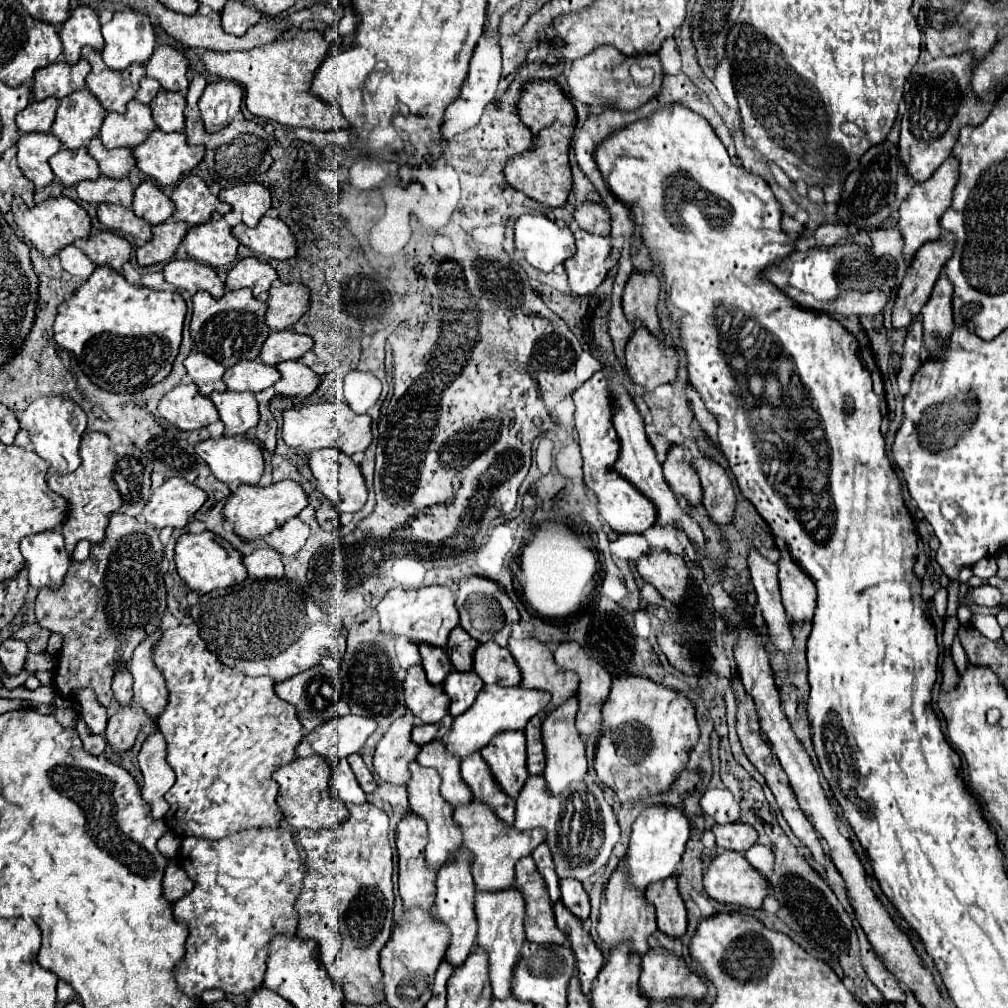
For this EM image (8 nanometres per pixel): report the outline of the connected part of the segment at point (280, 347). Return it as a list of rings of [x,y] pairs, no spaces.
[[[293,331],[271,333],[261,347],[259,359],[265,365],[277,365],[289,359],[301,359],[313,347],[313,339],[307,335],[299,335]]]

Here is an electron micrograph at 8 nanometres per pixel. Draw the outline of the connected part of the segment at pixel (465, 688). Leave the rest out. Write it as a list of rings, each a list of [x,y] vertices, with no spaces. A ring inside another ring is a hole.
[[[453,671],[443,683],[443,689],[445,689],[447,697],[451,699],[449,713],[453,717],[465,713],[473,705],[481,687],[483,687],[483,681],[473,671],[469,671],[469,673]]]

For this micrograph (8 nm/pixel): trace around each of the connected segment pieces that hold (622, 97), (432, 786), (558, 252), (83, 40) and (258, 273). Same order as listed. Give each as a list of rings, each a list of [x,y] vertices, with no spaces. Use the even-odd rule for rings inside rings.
[[[601,45],[597,49],[593,49],[589,55],[575,59],[571,67],[565,69],[565,77],[567,77],[567,85],[569,85],[569,97],[583,101],[587,105],[615,105],[619,109],[637,109],[643,103],[647,103],[647,99],[651,99],[651,95],[655,95],[661,87],[661,77],[663,77],[663,69],[659,63],[657,55],[637,55],[637,57],[627,57],[623,53],[619,53],[615,47],[611,45]],[[634,64],[632,74],[629,75],[629,67]],[[647,84],[652,84],[648,87]]]
[[[417,763],[411,765],[411,783],[407,783],[409,793],[409,805],[415,815],[419,815],[427,827],[429,827],[429,843],[425,847],[425,859],[427,867],[439,871],[443,865],[447,865],[453,859],[453,853],[459,851],[459,831],[455,831],[455,823],[451,819],[453,811],[443,803],[443,797],[439,795],[439,773],[435,769],[419,767]]]
[[[525,213],[515,221],[515,249],[539,271],[553,271],[575,253],[571,229],[559,229],[541,213]]]
[[[77,7],[63,23],[59,35],[63,41],[63,57],[69,65],[75,65],[79,61],[79,53],[85,45],[93,47],[95,51],[103,49],[99,17],[91,7]]]
[[[255,257],[241,259],[225,279],[227,289],[243,289],[249,287],[257,299],[263,299],[271,287],[271,283],[277,279],[277,273],[267,263],[261,263]]]

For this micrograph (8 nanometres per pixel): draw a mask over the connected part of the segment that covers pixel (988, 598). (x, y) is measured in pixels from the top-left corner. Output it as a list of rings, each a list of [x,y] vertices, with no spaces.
[[[981,585],[977,589],[973,589],[973,601],[977,605],[985,605],[985,607],[997,607],[1001,603],[1001,591],[991,587],[991,585]]]

